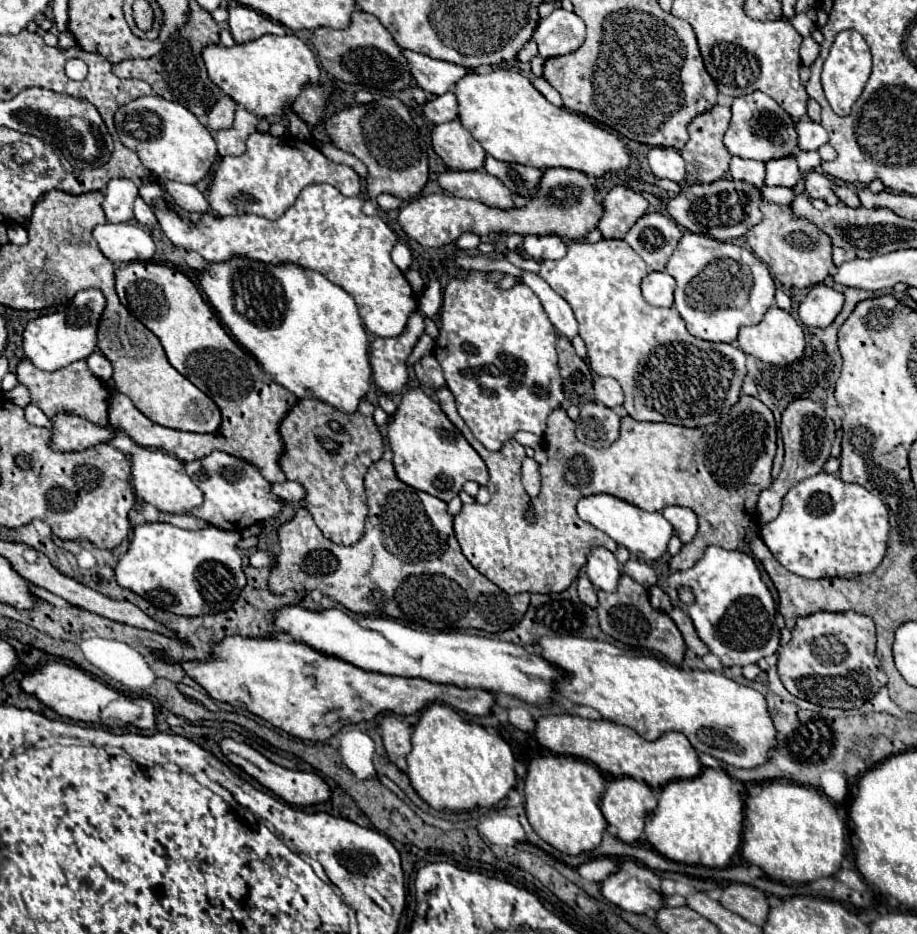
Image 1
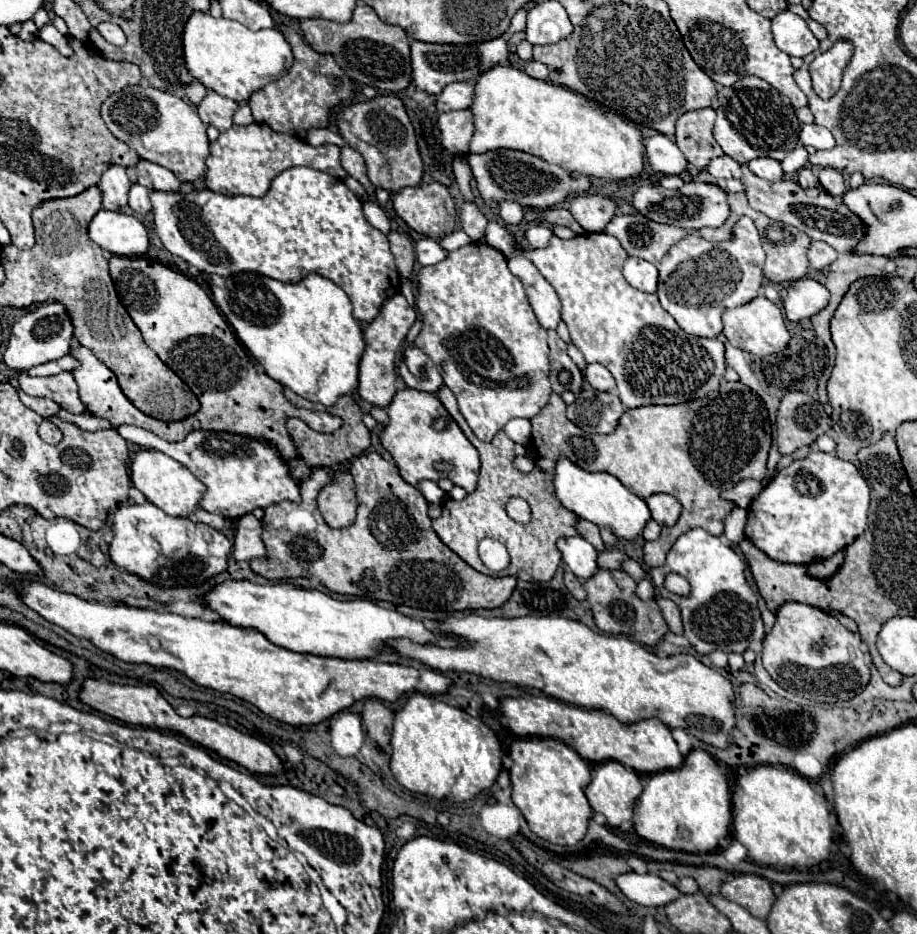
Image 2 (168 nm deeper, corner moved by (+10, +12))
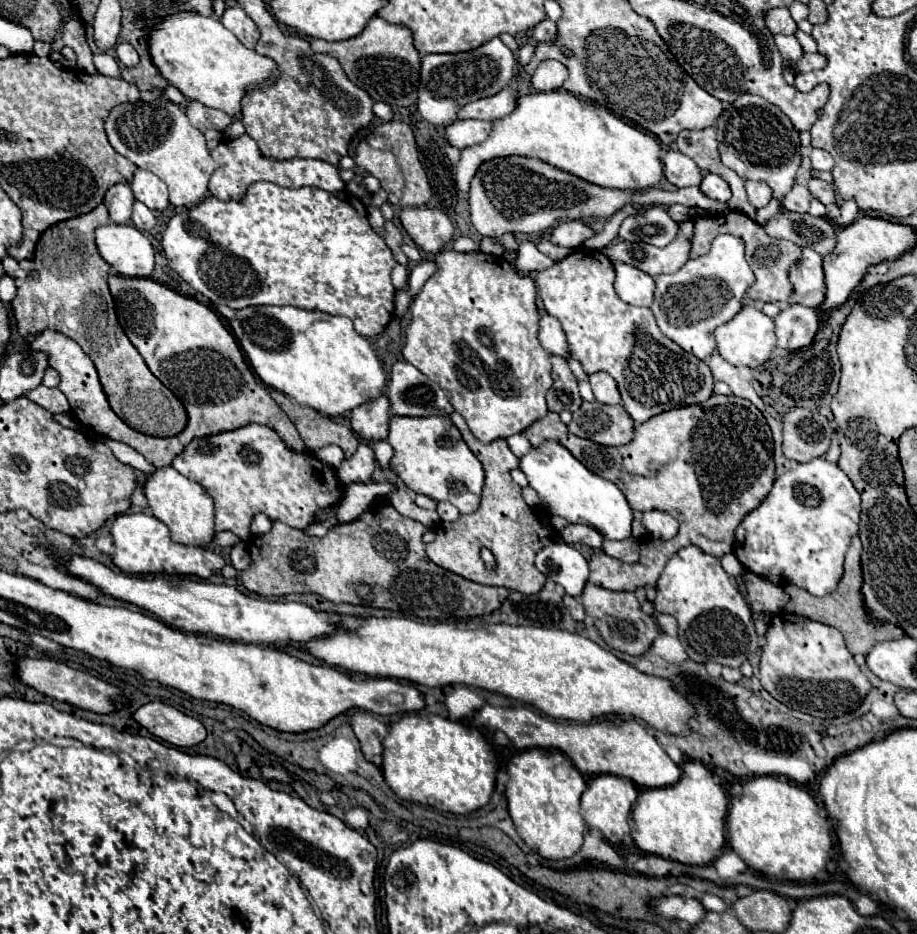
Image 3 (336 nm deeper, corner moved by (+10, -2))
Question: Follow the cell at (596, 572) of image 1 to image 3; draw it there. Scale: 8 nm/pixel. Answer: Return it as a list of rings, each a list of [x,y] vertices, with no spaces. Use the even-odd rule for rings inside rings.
[[[553,542],[537,552],[535,568],[551,578],[555,584],[563,586],[563,590],[573,598],[581,596],[583,586],[589,578],[587,560],[581,556],[579,550],[565,542]]]

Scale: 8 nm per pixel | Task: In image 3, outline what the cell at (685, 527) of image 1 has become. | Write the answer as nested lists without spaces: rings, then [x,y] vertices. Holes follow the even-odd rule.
[[[649,510],[649,512],[643,512],[643,526],[647,528],[647,532],[653,536],[653,538],[663,538],[663,540],[669,540],[677,534],[677,520],[667,514],[667,512],[661,512],[661,510]]]

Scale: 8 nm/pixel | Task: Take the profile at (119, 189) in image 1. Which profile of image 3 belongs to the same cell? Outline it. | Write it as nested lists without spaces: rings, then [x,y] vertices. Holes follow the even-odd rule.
[[[115,184],[105,194],[105,206],[109,210],[109,218],[115,224],[127,224],[131,220],[131,206],[135,198],[129,184]]]

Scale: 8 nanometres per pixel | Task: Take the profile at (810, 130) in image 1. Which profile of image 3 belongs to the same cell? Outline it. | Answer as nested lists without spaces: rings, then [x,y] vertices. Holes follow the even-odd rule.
[[[819,148],[811,150],[811,162],[813,162],[813,170],[819,170],[819,172],[833,168],[831,154],[825,152],[825,150],[819,150]]]

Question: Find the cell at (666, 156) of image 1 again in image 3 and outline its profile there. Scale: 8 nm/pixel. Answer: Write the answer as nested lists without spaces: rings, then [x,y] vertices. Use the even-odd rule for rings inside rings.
[[[667,150],[663,154],[663,164],[665,164],[665,178],[677,188],[683,186],[699,186],[703,172],[697,168],[697,164],[681,154],[679,150]]]

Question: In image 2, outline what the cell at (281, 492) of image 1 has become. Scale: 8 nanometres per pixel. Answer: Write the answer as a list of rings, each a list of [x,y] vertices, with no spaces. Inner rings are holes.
[[[295,458],[293,462],[289,462],[287,464],[289,466],[289,476],[293,478],[293,480],[297,480],[297,482],[301,482],[303,478],[309,478],[309,474],[311,474],[311,470],[305,466],[305,462],[301,462],[299,458]]]

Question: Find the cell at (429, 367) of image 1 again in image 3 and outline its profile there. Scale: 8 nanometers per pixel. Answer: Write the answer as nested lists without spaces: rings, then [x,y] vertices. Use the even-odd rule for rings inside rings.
[[[405,360],[393,364],[385,396],[389,398],[393,416],[427,418],[453,414],[453,406],[449,404],[441,386]]]

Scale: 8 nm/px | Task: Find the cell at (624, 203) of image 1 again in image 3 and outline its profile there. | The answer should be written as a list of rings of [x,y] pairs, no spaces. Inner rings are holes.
[[[567,220],[557,224],[551,230],[551,244],[555,246],[563,246],[563,248],[571,248],[575,250],[577,246],[581,246],[587,238],[591,238],[595,232],[581,220]]]

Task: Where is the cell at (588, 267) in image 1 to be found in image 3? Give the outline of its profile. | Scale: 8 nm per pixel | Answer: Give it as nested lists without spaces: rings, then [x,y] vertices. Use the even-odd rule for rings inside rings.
[[[581,250],[559,260],[553,268],[537,274],[535,284],[539,290],[539,298],[543,300],[543,308],[561,322],[569,340],[571,356],[581,362],[587,374],[603,370],[615,378],[623,398],[623,408],[635,422],[645,422],[651,416],[657,416],[671,408],[705,402],[713,394],[713,374],[709,366],[703,360],[679,348],[663,332],[659,332],[649,308],[637,308],[621,302],[613,290],[613,280],[613,264],[605,254]]]

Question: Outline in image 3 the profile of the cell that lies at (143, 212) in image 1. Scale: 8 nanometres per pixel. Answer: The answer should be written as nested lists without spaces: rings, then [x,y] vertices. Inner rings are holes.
[[[135,202],[133,204],[133,216],[131,216],[131,222],[139,228],[139,230],[151,230],[157,220],[155,220],[155,214],[141,202]]]

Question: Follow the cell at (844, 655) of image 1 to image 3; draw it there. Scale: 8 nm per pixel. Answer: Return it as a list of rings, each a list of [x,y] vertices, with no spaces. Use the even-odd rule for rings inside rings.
[[[779,612],[771,618],[765,638],[767,642],[761,648],[759,662],[761,686],[775,700],[793,710],[817,718],[845,716],[855,712],[871,690],[869,680],[845,648],[841,632],[833,626],[809,620],[805,616]]]

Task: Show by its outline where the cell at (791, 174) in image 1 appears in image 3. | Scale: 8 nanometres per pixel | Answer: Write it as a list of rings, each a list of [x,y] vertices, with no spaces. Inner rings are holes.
[[[747,180],[747,182],[745,182],[745,190],[747,190],[749,202],[751,202],[755,208],[767,206],[769,200],[771,200],[771,188],[769,188],[765,182]]]

